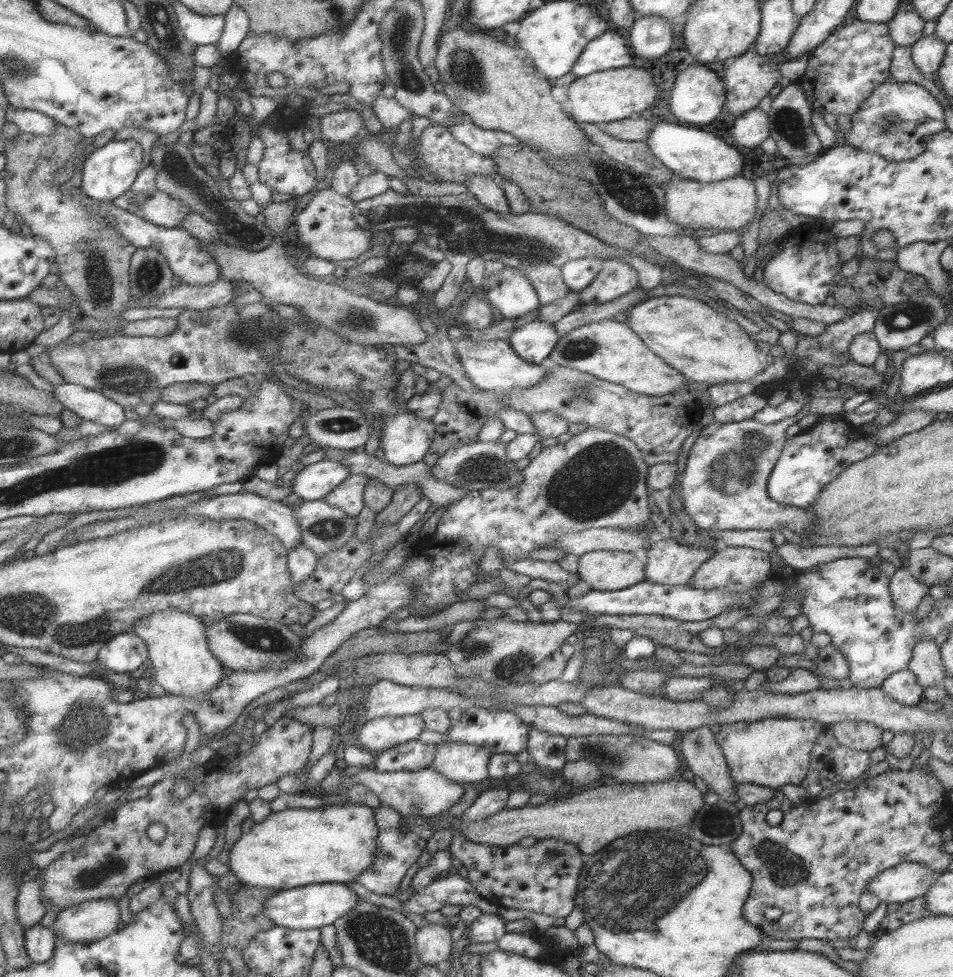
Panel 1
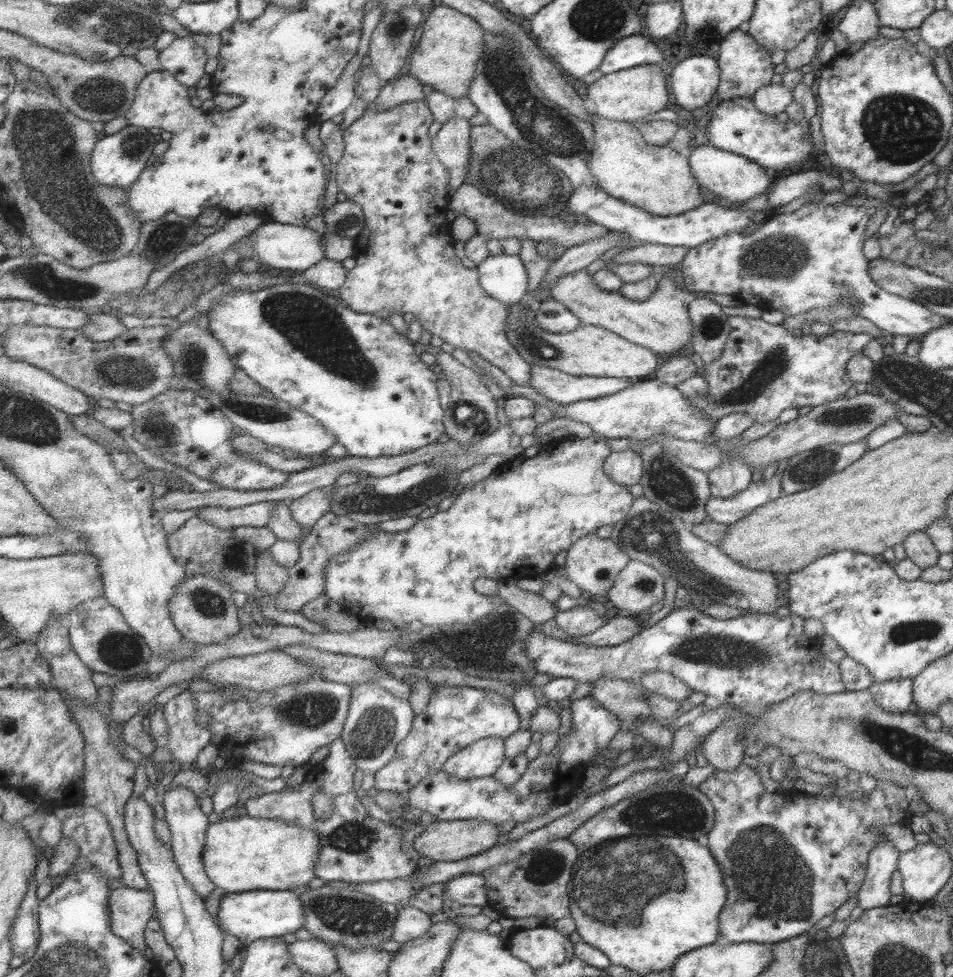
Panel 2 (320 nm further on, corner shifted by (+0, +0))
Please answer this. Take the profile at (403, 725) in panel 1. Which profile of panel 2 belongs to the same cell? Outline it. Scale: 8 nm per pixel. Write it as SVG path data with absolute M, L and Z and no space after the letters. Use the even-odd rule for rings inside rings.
M376 684L351 686L349 710L342 726L340 739L355 767L363 773L375 773L385 767L395 754L395 746L409 732L415 716L406 700L395 698Z

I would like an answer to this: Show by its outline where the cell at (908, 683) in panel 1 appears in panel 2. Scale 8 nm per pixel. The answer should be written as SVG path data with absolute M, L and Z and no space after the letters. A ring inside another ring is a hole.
M895 679L872 684L866 689L882 710L893 713L907 713L913 702L913 680Z

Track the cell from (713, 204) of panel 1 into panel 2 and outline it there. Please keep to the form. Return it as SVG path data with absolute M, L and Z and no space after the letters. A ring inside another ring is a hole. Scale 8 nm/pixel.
M590 114L593 146L587 167L597 187L612 198L655 216L683 214L701 206L700 186L693 178L687 159L667 146L646 144L637 124L612 121Z

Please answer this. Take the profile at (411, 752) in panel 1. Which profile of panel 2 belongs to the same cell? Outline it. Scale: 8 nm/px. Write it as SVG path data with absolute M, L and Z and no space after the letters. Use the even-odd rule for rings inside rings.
M434 686L430 693L429 702L425 706L423 714L417 714L412 718L409 732L401 742L395 746L395 754L385 767L374 773L373 788L377 791L393 791L404 794L413 788L421 779L437 773L443 767L452 754L465 748L468 744L485 737L507 738L519 728L519 718L508 696L498 694L483 688L471 688L471 686Z

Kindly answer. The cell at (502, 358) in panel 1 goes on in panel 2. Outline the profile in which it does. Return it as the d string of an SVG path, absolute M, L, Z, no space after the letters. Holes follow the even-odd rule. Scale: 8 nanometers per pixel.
M531 364L531 388L555 404L566 405L580 400L593 400L629 386L627 377L573 376L560 370Z

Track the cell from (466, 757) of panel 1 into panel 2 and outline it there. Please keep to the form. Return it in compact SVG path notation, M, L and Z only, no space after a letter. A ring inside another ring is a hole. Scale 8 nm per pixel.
M485 737L452 754L441 770L459 779L489 777L498 770L503 760L504 740Z

